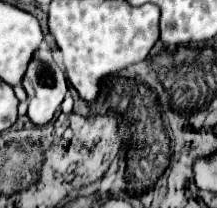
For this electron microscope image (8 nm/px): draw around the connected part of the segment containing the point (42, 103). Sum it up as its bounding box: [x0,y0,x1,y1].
[23,49,67,125]

